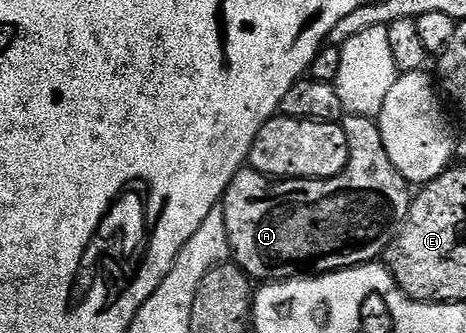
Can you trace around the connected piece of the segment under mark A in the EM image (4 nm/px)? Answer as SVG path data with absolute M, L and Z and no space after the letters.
M346 116L343 121L345 131L349 135L349 162L347 167L339 175L328 177L327 179L303 179L302 177L291 177L288 179L274 179L264 177L251 167L242 168L240 173L233 176L233 182L227 187L223 198L223 208L227 219L227 239L232 256L236 264L240 265L244 273L248 273L250 278L261 283L271 281L287 281L290 277L300 277L302 275L320 275L323 273L334 273L340 269L354 269L356 265L368 265L376 262L389 248L389 244L400 233L401 228L411 216L411 185L392 165L387 151L384 149L383 135L380 133L378 122L372 117Z

